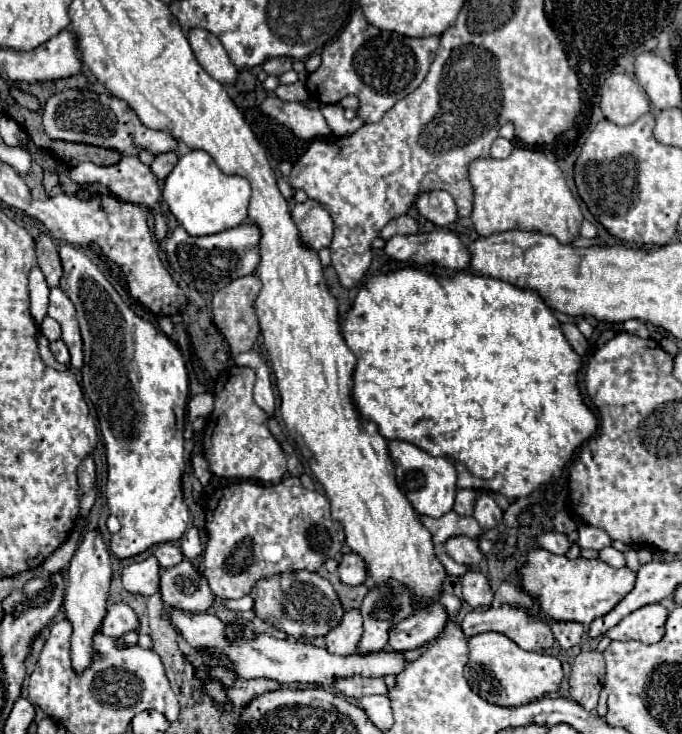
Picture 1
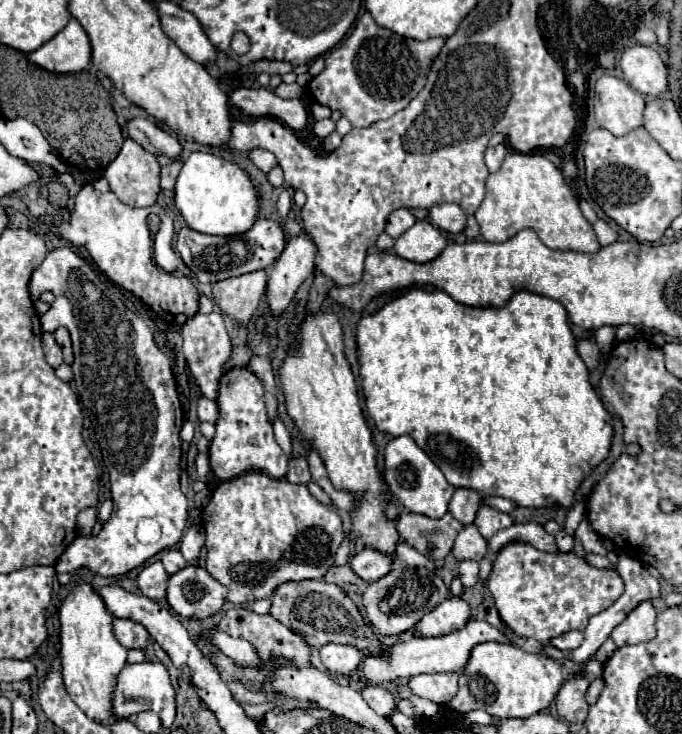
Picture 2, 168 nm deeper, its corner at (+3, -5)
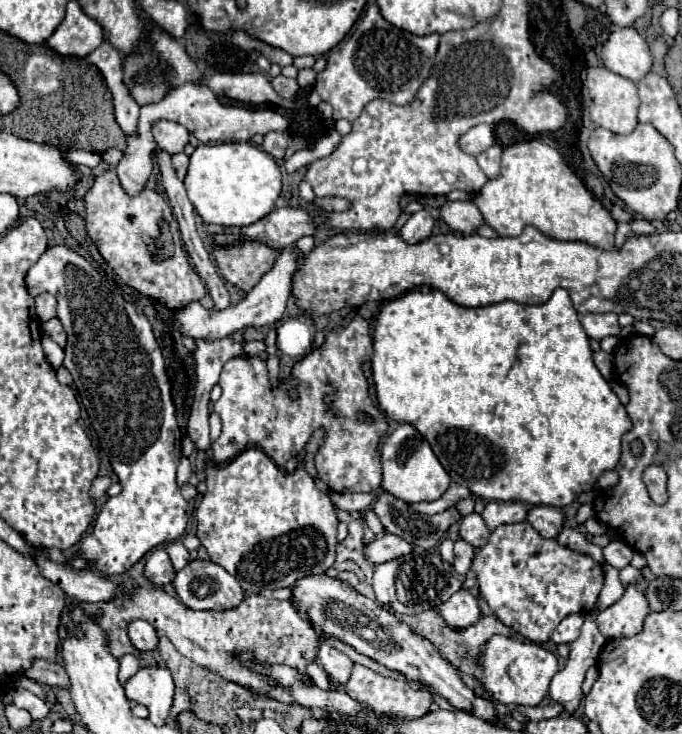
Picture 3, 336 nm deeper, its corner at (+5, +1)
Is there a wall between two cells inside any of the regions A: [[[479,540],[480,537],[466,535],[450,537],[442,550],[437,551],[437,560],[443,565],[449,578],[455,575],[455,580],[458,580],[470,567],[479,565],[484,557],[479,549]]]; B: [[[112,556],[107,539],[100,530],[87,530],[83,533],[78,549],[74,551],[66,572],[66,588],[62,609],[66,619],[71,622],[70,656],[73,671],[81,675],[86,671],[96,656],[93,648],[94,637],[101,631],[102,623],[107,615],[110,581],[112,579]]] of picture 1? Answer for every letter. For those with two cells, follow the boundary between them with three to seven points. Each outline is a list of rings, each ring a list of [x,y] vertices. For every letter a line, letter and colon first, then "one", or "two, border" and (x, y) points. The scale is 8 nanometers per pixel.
A: two, border (441, 550), (445, 551), (456, 562), (469, 567)
B: one

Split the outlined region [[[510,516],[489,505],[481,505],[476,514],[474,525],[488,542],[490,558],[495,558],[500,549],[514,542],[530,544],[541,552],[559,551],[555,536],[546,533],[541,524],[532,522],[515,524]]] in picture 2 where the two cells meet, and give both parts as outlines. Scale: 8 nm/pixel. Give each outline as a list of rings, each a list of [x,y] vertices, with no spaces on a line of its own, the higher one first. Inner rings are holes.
[[[481,505],[476,514],[474,525],[478,528],[480,535],[488,541],[499,530],[505,530],[505,528],[510,528],[515,524],[510,516],[510,514],[500,512],[500,510],[496,510],[492,506]]]
[[[532,522],[513,524],[510,528],[499,530],[487,542],[490,558],[495,558],[496,554],[500,552],[500,549],[514,542],[530,544],[541,552],[557,553],[559,551],[555,536],[546,533],[541,524]]]

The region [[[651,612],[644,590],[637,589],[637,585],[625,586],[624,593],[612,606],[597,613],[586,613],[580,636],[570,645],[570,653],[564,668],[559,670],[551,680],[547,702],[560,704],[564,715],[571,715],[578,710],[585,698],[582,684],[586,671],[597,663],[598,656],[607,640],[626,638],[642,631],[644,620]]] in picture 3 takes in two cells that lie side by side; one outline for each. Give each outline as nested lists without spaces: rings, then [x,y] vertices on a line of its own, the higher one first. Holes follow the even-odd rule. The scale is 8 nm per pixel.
[[[629,584],[620,599],[609,608],[597,612],[596,624],[607,640],[626,638],[642,631],[644,620],[650,612],[644,590]]]
[[[586,613],[585,622],[582,625],[580,636],[577,640],[574,640],[570,645],[570,653],[567,656],[567,662],[564,668],[559,670],[551,680],[549,692],[547,695],[547,702],[560,704],[562,706],[562,711],[564,715],[571,715],[573,712],[578,710],[581,701],[585,698],[585,694],[582,692],[582,684],[586,671],[590,666],[597,663],[598,656],[606,643],[607,638],[604,638],[600,631],[598,630],[598,625],[596,624],[597,613]]]

